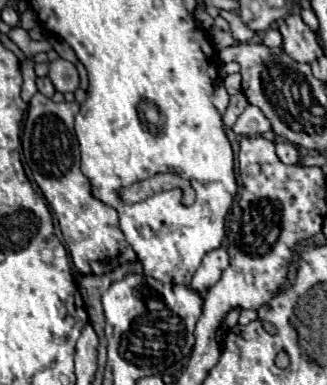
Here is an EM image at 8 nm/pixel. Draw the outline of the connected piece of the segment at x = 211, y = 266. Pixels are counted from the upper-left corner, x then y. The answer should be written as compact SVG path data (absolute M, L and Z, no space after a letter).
M220 246L216 250L212 250L210 254L206 254L200 268L196 270L190 288L196 290L198 294L204 294L210 286L214 286L220 280L220 274L222 274L222 270L226 266L228 266L228 250L226 250L226 246Z

